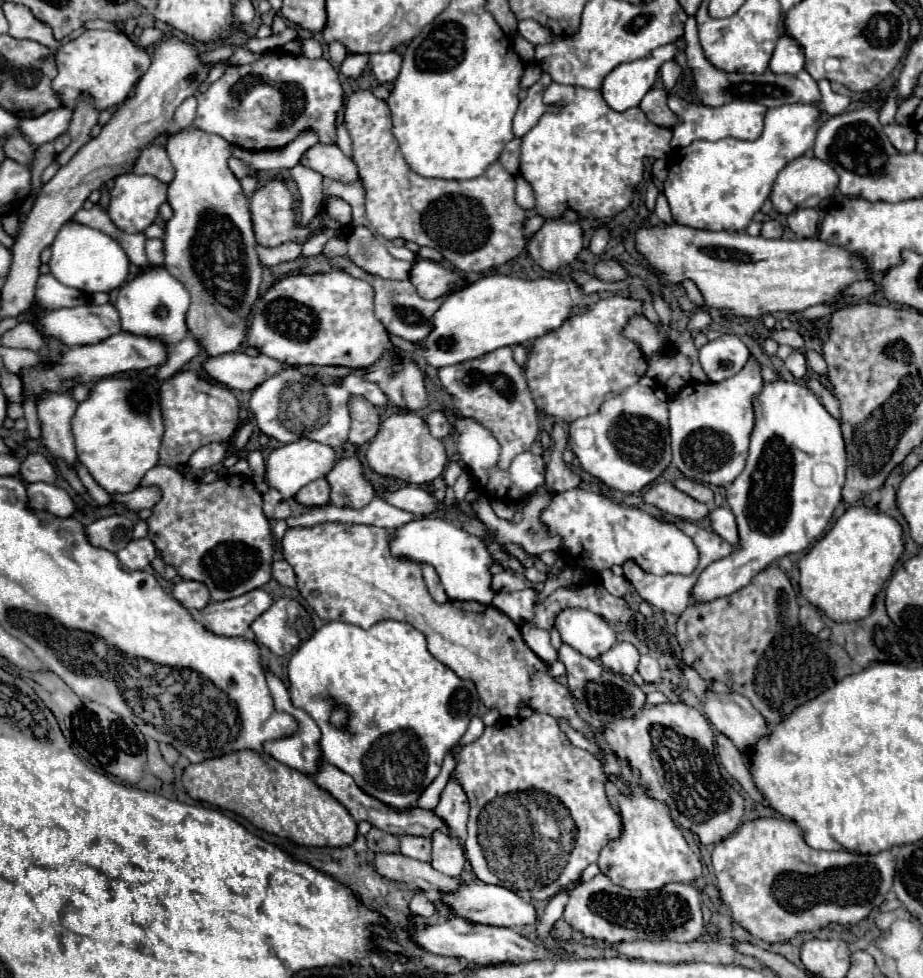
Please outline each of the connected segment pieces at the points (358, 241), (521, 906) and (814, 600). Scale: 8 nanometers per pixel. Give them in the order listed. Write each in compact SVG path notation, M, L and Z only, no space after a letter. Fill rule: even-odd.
M354 226L346 242L348 242L348 258L362 270L388 280L408 278L412 264L390 256L386 246L378 242L368 228Z
M484 882L474 884L462 884L454 894L442 894L440 896L448 906L454 908L454 912L470 922L478 924L490 924L490 926L512 926L522 928L528 924L536 924L536 908L530 902L524 902L516 892L504 888L504 886L492 886Z
M852 506L798 562L800 596L834 622L858 622L870 614L876 594L892 576L902 552L902 528L894 518L866 506Z

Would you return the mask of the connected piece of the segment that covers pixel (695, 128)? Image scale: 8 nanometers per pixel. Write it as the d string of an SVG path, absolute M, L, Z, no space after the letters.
M668 96L668 108L680 116L682 124L674 126L674 136L672 136L672 148L684 148L692 144L694 140L720 140L720 138L738 138L738 140L756 140L762 134L762 124L764 124L764 112L766 108L758 102L746 102L746 100L734 100L730 104L724 104L720 108L708 108L700 104L686 102L678 96Z

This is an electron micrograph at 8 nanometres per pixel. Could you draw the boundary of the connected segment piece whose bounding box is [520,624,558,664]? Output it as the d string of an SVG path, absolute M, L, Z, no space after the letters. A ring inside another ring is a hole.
M524 624L522 628L524 642L532 648L536 656L540 656L546 664L554 664L558 660L556 648L550 644L550 634L542 628L534 628L534 624Z

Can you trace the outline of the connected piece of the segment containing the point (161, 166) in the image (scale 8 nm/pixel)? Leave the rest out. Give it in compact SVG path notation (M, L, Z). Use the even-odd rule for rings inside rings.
M158 142L150 144L140 154L140 158L134 164L134 172L136 174L152 174L158 180L162 180L164 184L170 184L172 178L174 178L174 168L170 164L170 158L168 158L164 146L158 144Z

